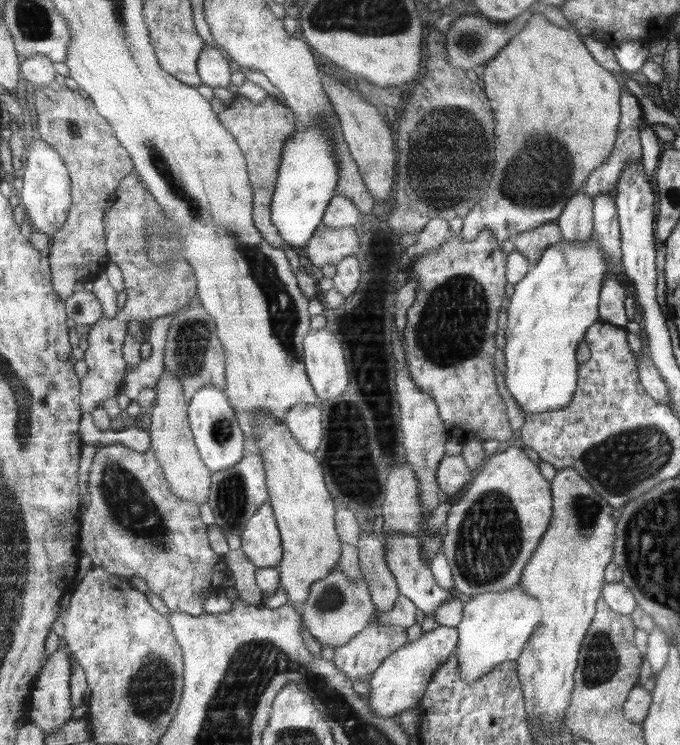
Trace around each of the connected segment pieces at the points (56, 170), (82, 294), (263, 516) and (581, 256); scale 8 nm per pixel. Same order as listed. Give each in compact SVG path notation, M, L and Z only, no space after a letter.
M30 137L29 150L21 171L24 187L19 194L19 199L25 206L27 219L34 225L36 231L52 238L62 230L70 215L71 207L74 206L70 169L67 168L62 156L42 138Z
M85 289L74 292L66 300L66 311L68 318L71 318L77 325L93 326L104 315L104 308L99 297Z
M270 502L260 506L240 538L241 548L258 568L279 568L284 557L284 546L282 532Z
M598 238L561 241L543 253L537 266L515 285L507 309L505 384L526 415L551 412L570 404L575 390L575 348L597 320L599 282L607 270Z

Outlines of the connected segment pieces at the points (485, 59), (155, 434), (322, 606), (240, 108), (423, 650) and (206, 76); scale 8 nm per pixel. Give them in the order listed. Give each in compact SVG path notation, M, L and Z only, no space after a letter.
M527 11L508 22L494 22L494 20L480 14L463 15L453 19L449 31L446 32L449 60L453 63L453 66L465 70L475 69L477 68L475 66L479 66L479 64L487 64L509 44L510 40L515 38L517 33L527 26L533 15L533 11Z
M164 372L156 385L156 405L149 412L151 448L156 452L159 465L170 482L172 491L183 500L195 501L198 505L210 502L212 472L203 462L202 454L194 439L194 432L190 427L190 411L182 382L171 372Z
M339 568L327 578L315 582L310 590L310 598L299 608L308 631L322 645L334 649L351 642L377 615L377 606L364 576L352 580Z
M238 94L231 104L218 115L223 127L235 135L246 156L251 188L254 188L254 223L271 246L282 249L287 242L279 234L279 229L272 219L272 198L282 163L284 144L297 132L305 132L305 126L301 124L301 119L291 107L273 95L269 95L263 104L255 104L246 96Z
M439 625L439 628L431 632L423 632L419 639L408 642L390 654L369 680L372 691L367 699L374 713L383 718L397 718L403 710L419 708L438 668L457 652L458 642L459 629L457 627Z
M209 44L205 45L198 60L198 71L204 84L212 88L227 88L231 84L231 66L229 57Z

